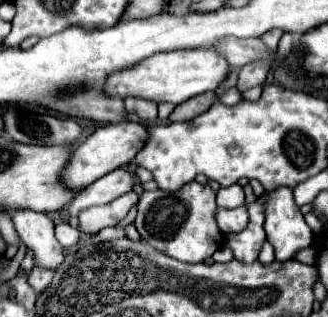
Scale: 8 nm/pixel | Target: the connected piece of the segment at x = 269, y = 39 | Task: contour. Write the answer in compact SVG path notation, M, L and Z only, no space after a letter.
M268 30L268 34L262 34L262 36L260 36L260 40L266 44L266 48L268 48L270 52L274 52L274 50L276 50L276 46L278 46L280 36L282 36L282 32L280 32L280 30Z

